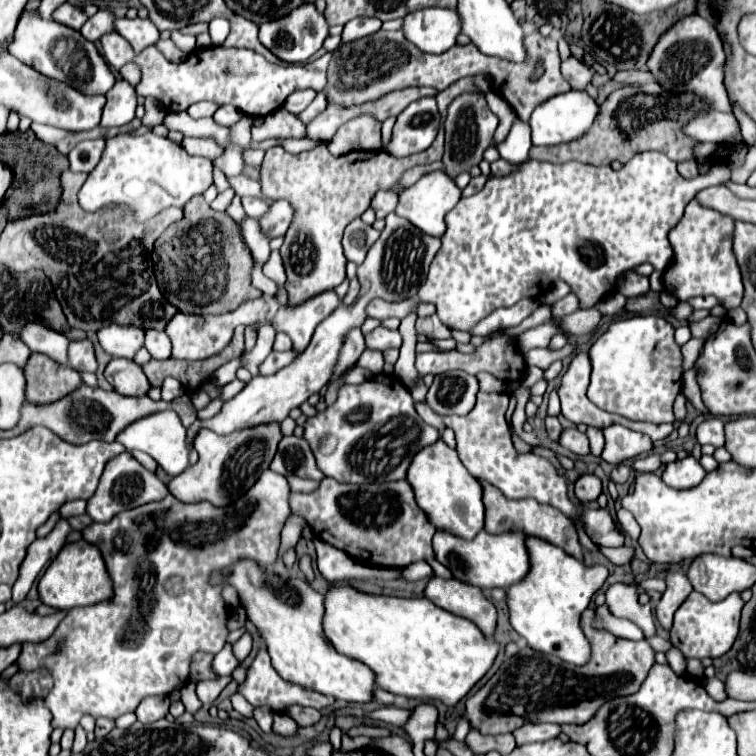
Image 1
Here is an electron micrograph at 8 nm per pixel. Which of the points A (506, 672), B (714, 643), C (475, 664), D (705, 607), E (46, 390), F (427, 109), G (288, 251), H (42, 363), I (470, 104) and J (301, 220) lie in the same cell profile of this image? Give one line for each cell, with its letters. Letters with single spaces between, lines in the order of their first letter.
A
B D
C
E H
F
G J
I

